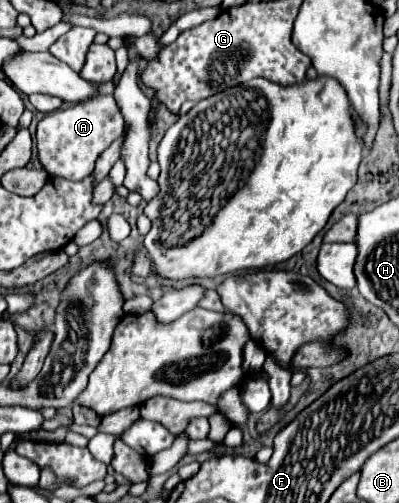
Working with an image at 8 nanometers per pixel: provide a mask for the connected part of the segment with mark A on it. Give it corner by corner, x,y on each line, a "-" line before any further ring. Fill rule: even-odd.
95,96
95,100
87,100
87,104
55,110
47,114
37,126
39,162
53,176
81,180
83,176
93,172
99,154
119,138
123,124
123,114
113,96

